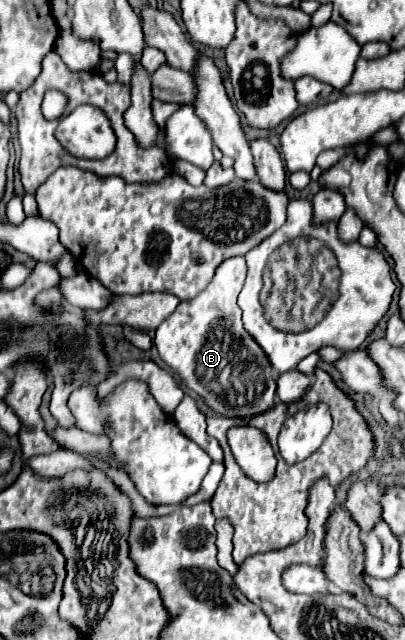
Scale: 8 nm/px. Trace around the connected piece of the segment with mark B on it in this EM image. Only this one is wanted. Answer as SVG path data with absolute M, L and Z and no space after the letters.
M228 258L224 260L212 278L212 282L190 302L180 302L178 308L156 328L156 350L164 364L168 364L180 380L194 390L208 408L228 418L252 418L268 408L274 408L276 380L272 378L272 366L264 354L264 350L254 342L252 336L242 326L242 312L236 304L236 298L246 280L246 260L244 258Z

